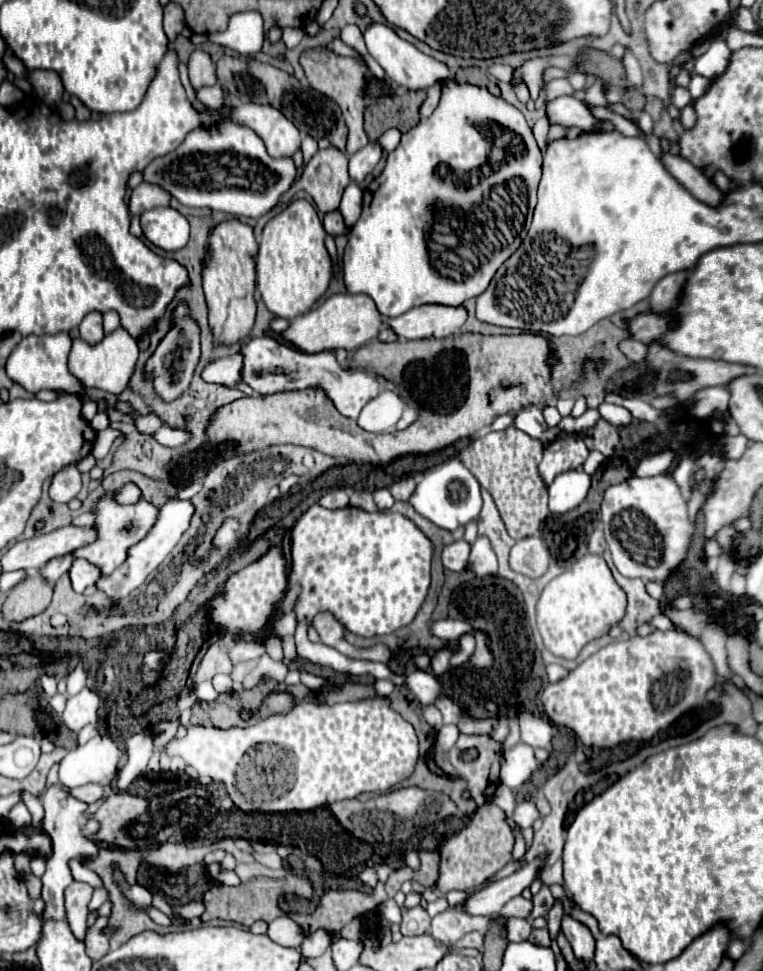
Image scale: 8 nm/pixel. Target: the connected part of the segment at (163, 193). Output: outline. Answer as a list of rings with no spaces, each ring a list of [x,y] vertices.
[[[141,182],[133,192],[131,192],[131,204],[129,204],[129,212],[133,216],[139,216],[145,210],[157,208],[157,206],[169,206],[171,202],[171,194],[167,190],[163,190],[157,184],[151,182]]]

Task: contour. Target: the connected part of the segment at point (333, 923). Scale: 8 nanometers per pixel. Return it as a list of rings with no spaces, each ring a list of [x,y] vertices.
[[[381,882],[375,886],[373,894],[365,894],[359,890],[327,890],[319,898],[311,914],[289,914],[289,918],[293,918],[305,934],[313,934],[321,928],[329,934],[339,934],[345,924],[349,924],[363,912],[377,908],[379,902],[383,902],[385,898],[387,896]]]

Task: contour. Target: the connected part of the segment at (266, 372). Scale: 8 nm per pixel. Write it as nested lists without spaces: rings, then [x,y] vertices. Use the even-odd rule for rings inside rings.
[[[261,336],[251,338],[241,348],[241,352],[245,354],[243,380],[255,390],[255,394],[273,394],[273,390],[303,390],[309,386],[321,386],[333,400],[337,410],[353,420],[359,416],[361,408],[379,394],[379,382],[373,374],[365,370],[345,370],[329,350],[307,354],[287,342],[279,342],[271,336]]]

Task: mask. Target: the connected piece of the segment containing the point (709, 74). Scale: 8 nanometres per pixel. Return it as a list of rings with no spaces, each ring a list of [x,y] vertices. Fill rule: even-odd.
[[[713,40],[709,50],[705,54],[701,54],[699,58],[695,58],[693,72],[713,80],[713,78],[717,78],[717,74],[725,72],[725,66],[729,64],[729,54],[731,54],[731,50],[727,48],[727,44],[723,40]]]

